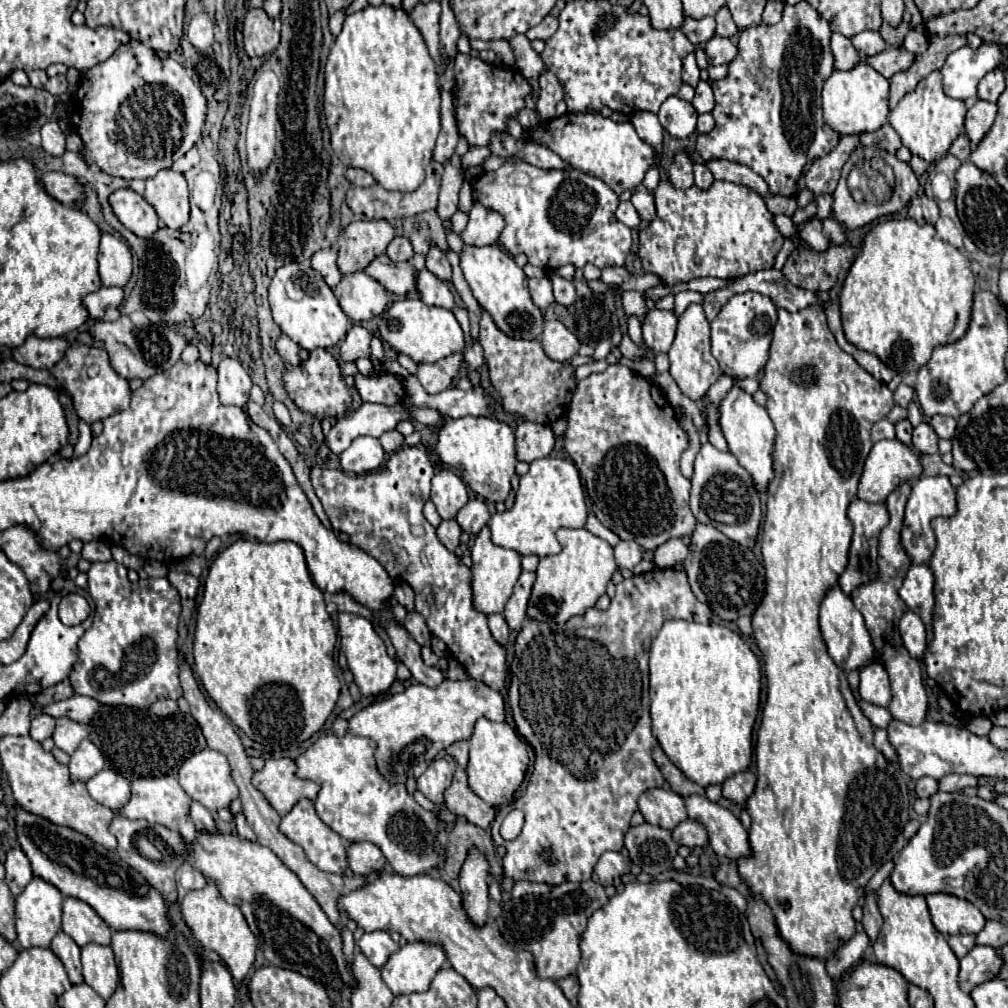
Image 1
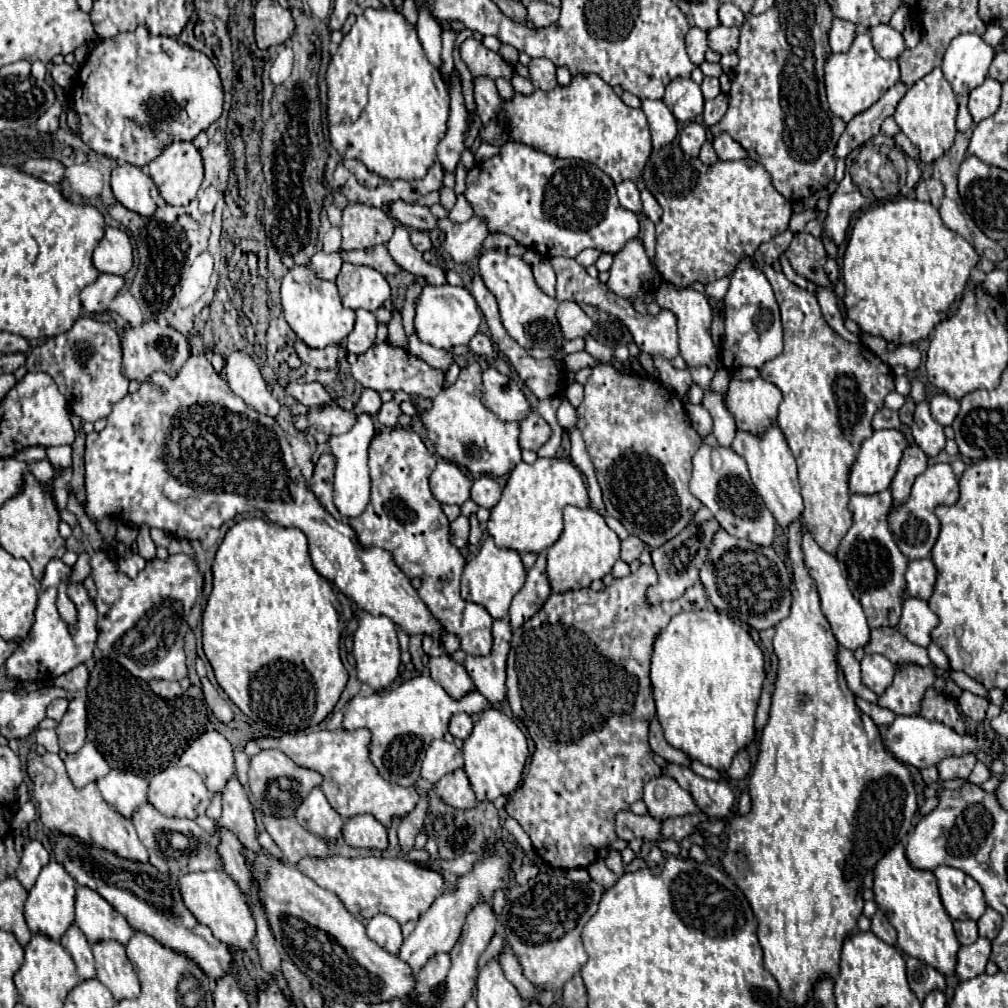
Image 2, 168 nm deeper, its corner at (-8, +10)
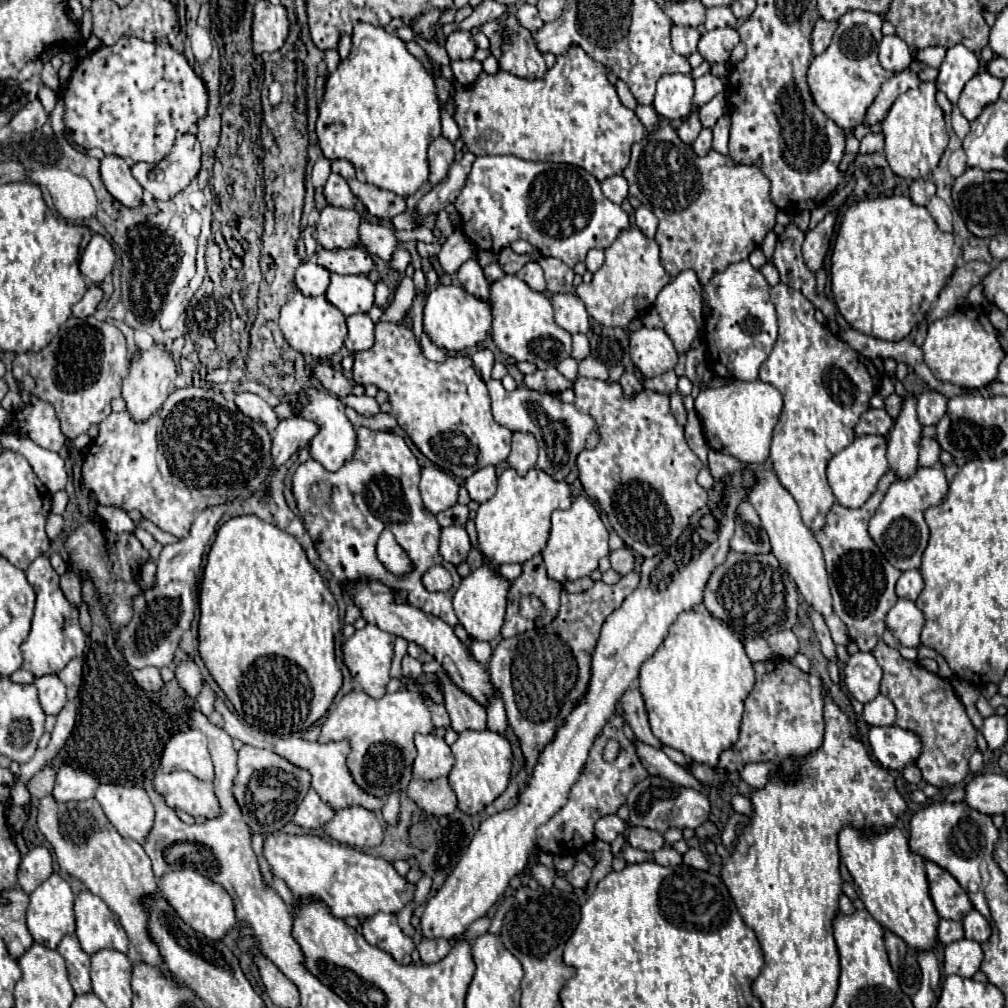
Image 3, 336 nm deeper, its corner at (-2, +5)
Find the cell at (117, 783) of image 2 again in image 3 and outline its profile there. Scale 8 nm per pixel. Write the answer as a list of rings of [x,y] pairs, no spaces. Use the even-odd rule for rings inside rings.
[[[100,784],[96,800],[116,830],[140,844],[154,824],[154,806],[142,788],[124,788],[116,784]]]

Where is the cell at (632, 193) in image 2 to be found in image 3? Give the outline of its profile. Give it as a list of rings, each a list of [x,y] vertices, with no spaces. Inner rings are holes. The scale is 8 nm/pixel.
[[[610,176],[602,180],[600,186],[602,186],[602,194],[614,204],[622,204],[622,200],[628,198],[628,182],[624,176]]]

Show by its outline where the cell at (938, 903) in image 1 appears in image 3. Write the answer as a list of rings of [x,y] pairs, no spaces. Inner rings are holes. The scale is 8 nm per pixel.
[[[930,860],[926,862],[926,876],[938,916],[960,922],[972,910],[972,902],[968,900],[966,890],[956,882],[950,872]]]

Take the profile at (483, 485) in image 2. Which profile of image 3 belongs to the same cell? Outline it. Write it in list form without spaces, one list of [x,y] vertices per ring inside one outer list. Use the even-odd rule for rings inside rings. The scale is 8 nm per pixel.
[[[494,466],[480,468],[470,478],[466,478],[464,486],[466,486],[472,500],[476,500],[480,504],[490,500],[496,492],[496,468]]]

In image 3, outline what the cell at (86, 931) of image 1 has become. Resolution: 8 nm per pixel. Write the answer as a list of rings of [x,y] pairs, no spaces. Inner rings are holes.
[[[84,890],[76,896],[76,936],[86,954],[104,948],[128,952],[128,938],[118,916],[104,904],[102,898]]]

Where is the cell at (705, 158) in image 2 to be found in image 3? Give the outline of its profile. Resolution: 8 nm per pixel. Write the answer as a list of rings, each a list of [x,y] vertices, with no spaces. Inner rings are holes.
[[[702,128],[702,132],[698,134],[698,138],[694,140],[692,148],[696,150],[696,154],[698,154],[698,156],[708,154],[708,152],[710,152],[710,148],[712,148],[712,130],[710,130],[710,128]]]

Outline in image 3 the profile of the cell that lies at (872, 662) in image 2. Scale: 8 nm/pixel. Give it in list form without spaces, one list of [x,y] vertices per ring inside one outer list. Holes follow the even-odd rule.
[[[856,652],[842,668],[842,682],[858,702],[866,704],[878,696],[882,668],[870,652]]]

